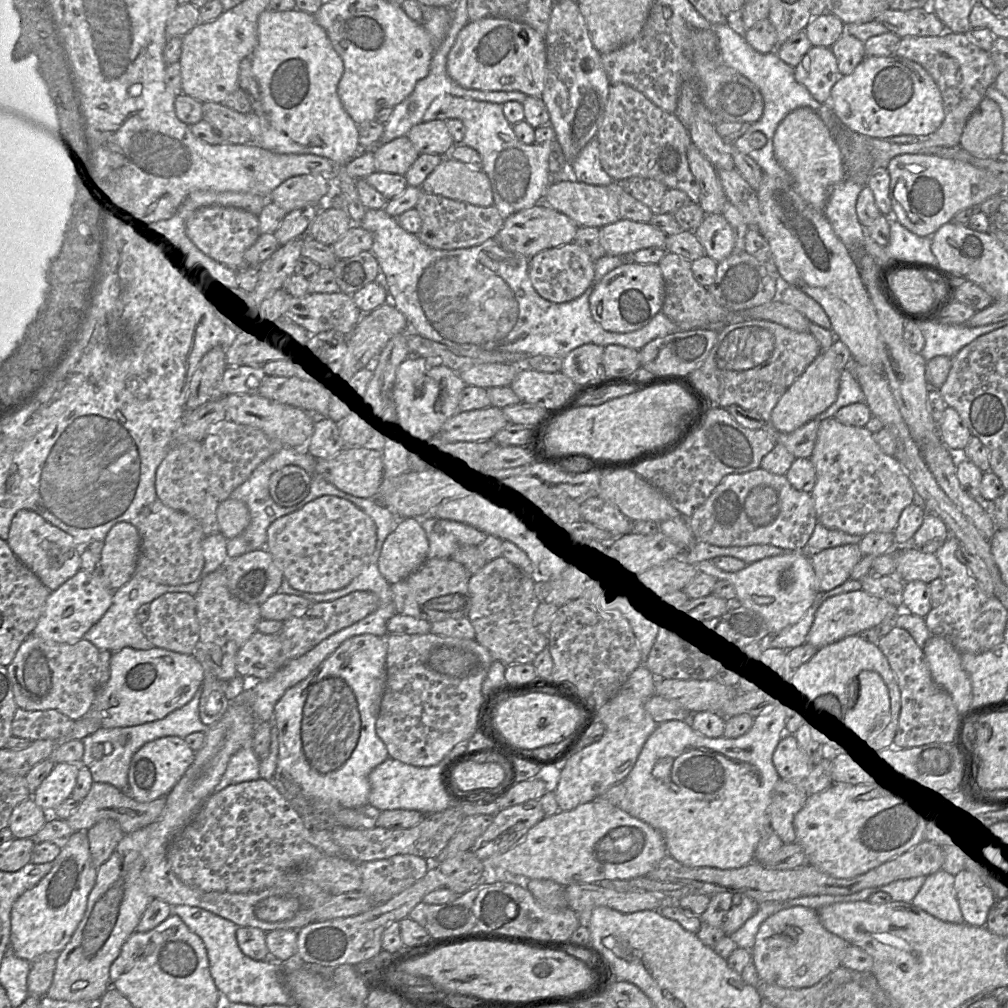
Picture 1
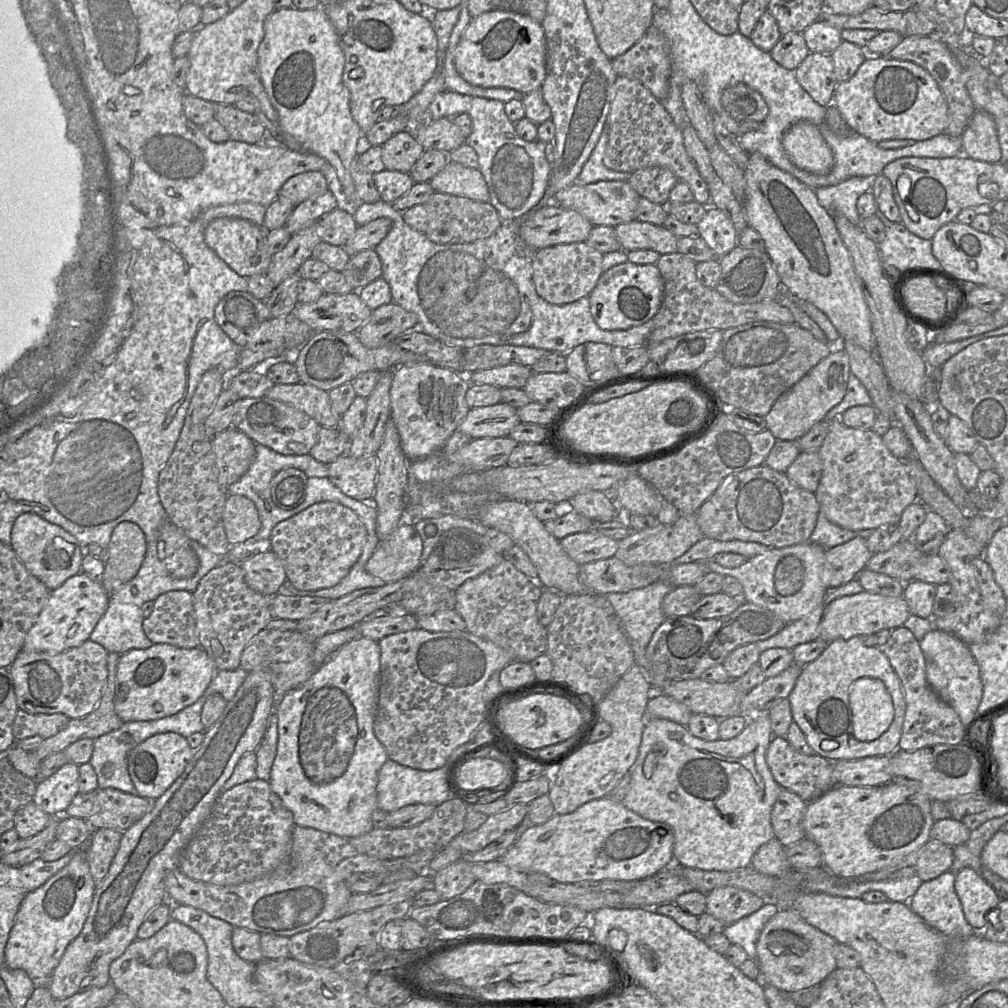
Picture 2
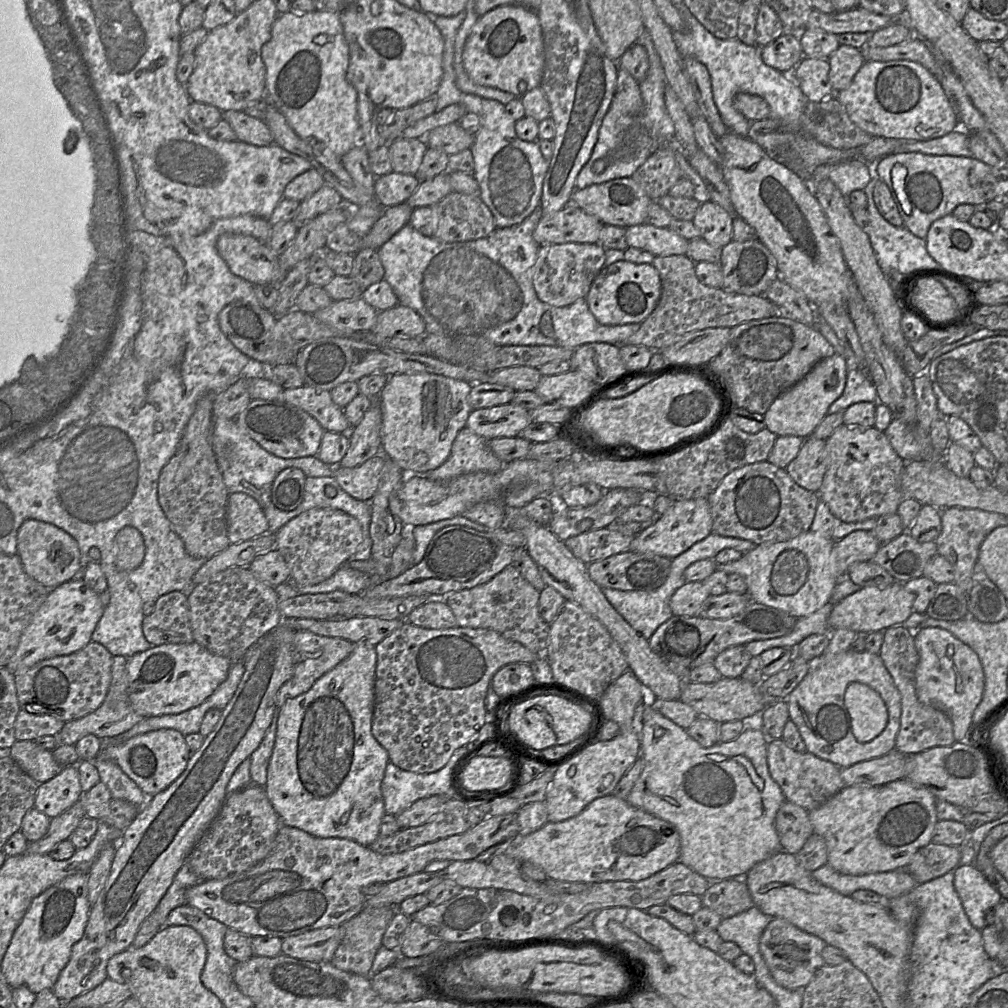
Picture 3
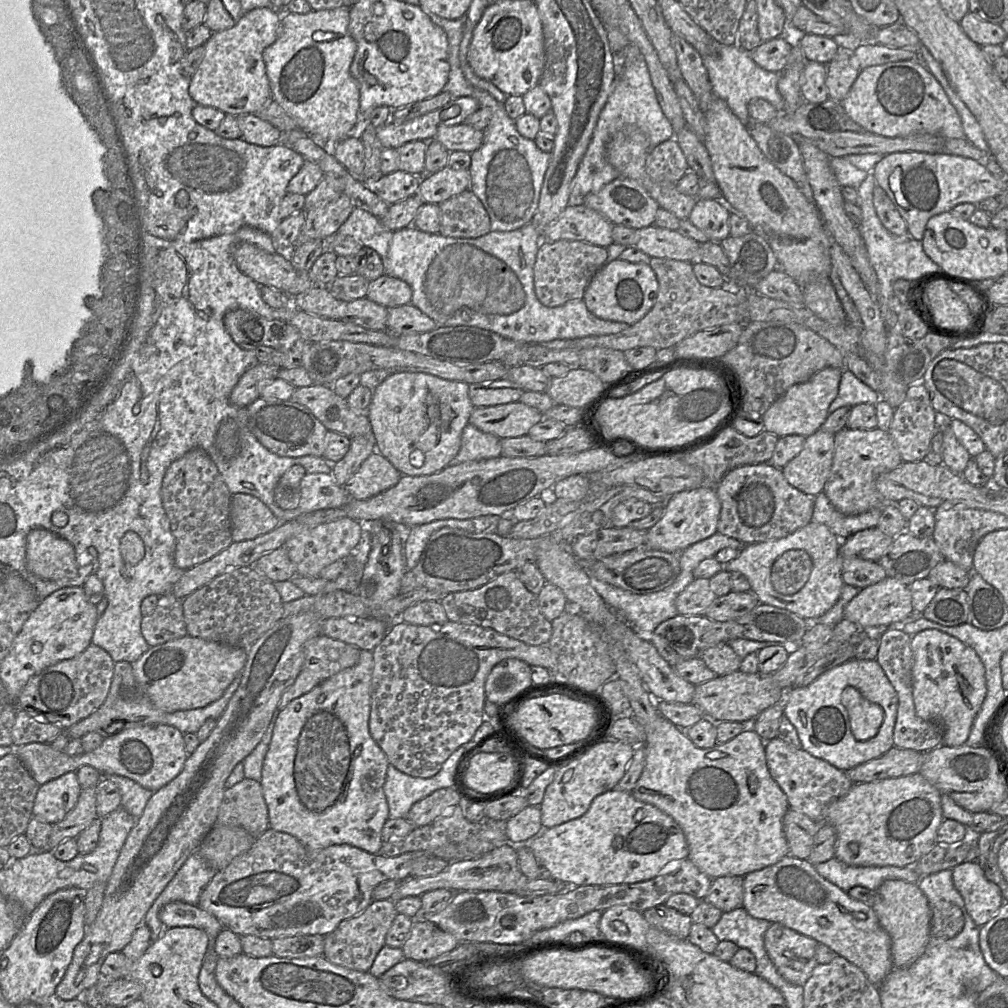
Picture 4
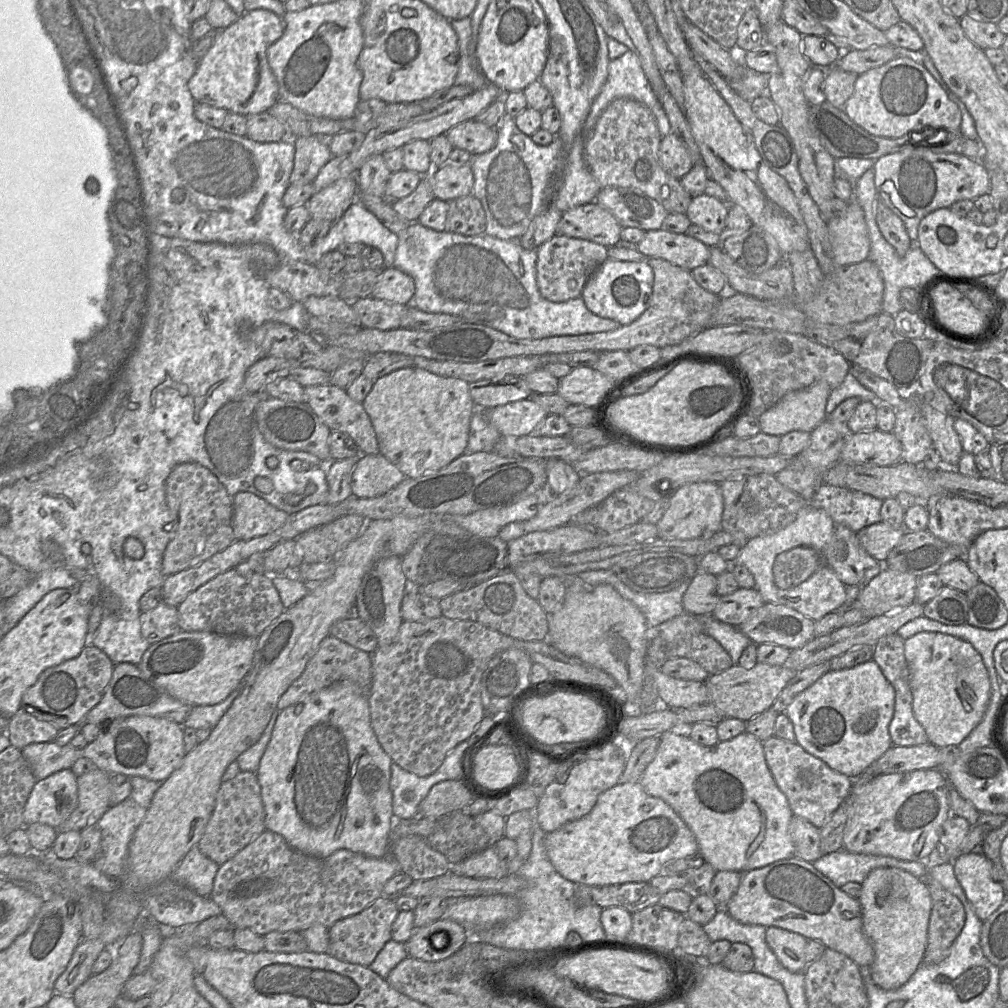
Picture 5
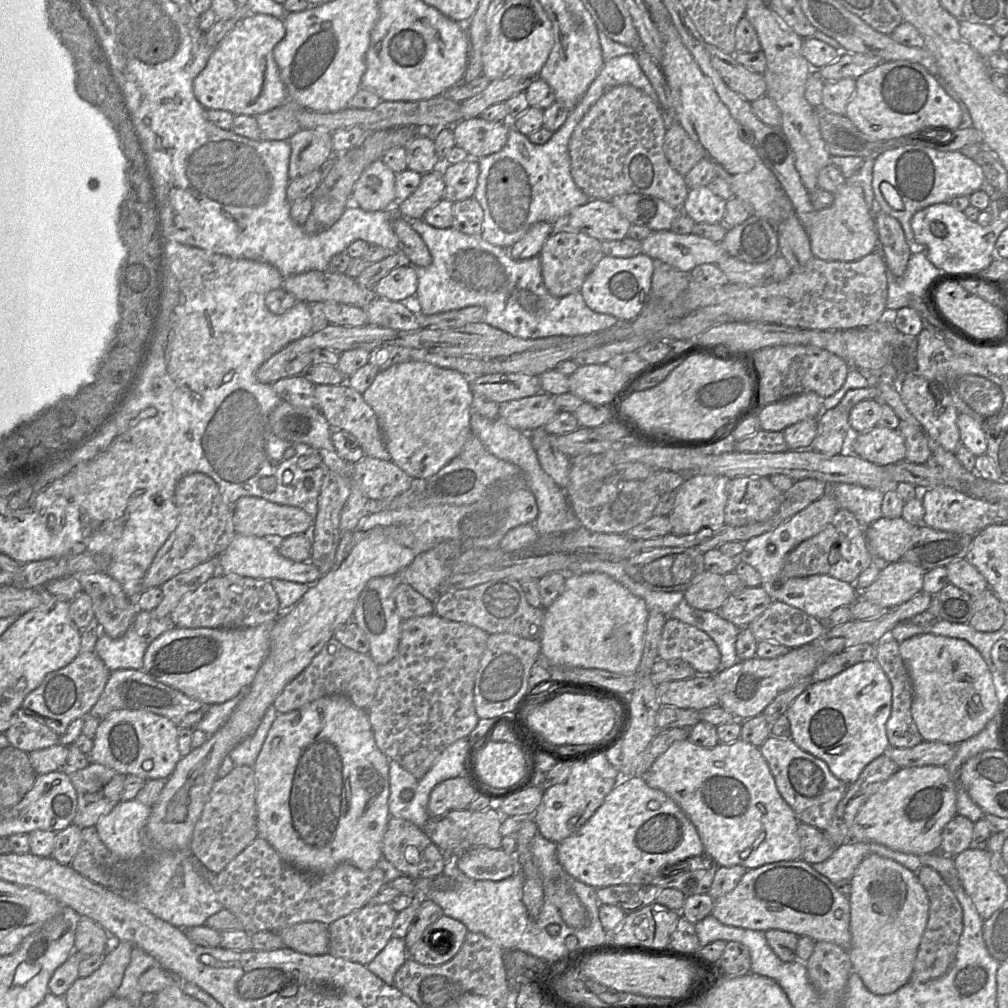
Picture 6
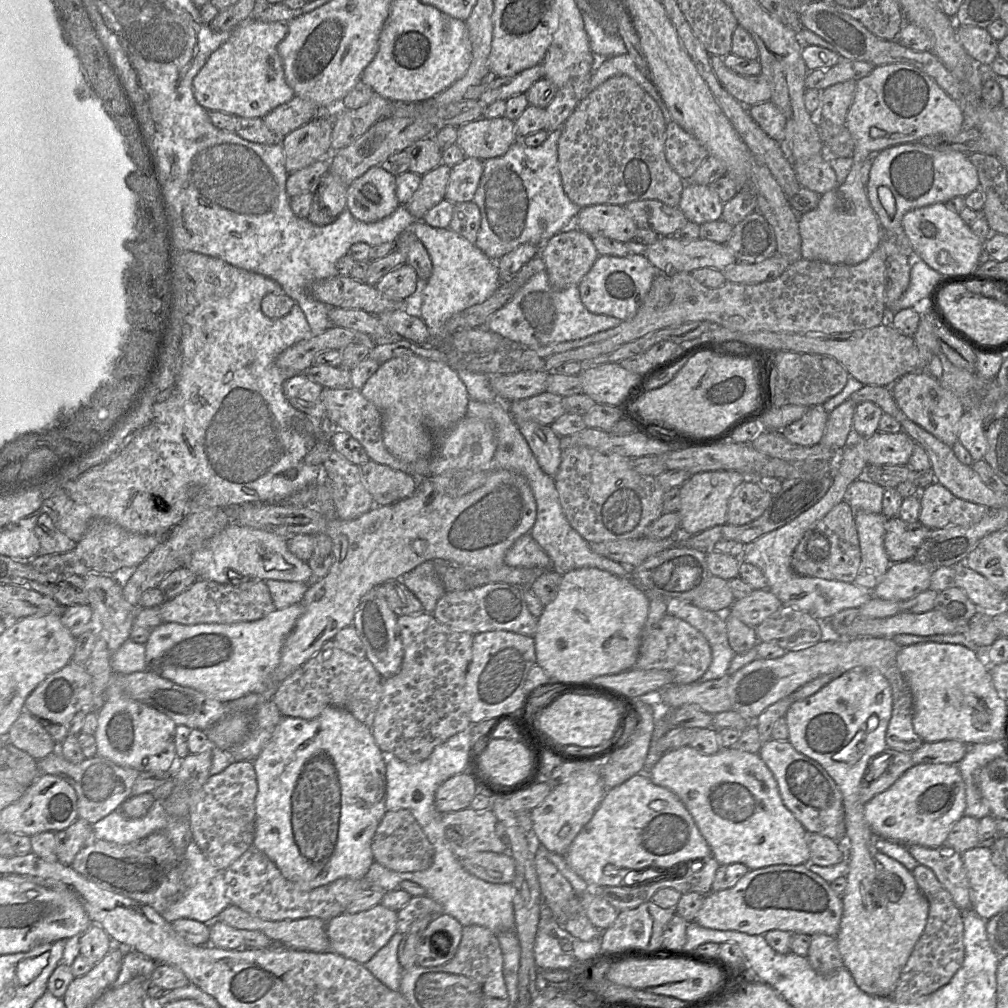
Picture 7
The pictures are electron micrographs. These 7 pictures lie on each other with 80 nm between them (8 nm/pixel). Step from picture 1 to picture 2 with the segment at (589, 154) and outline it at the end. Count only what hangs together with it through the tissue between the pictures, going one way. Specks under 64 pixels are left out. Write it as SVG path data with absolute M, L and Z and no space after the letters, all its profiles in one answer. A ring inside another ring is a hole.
M605 123L605 128L601 132L597 144L577 177L578 184L590 184L599 181L627 181L631 173L611 170L604 166L603 156L607 143L608 131Z

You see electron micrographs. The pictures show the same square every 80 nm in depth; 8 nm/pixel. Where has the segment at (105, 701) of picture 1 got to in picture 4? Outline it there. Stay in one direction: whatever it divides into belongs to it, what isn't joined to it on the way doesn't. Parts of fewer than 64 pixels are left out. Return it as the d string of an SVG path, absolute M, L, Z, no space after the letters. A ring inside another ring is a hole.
M186 635L182 638L150 647L137 661L131 663L135 678L151 702L161 711L173 713L205 707L218 700L243 671L248 649Z

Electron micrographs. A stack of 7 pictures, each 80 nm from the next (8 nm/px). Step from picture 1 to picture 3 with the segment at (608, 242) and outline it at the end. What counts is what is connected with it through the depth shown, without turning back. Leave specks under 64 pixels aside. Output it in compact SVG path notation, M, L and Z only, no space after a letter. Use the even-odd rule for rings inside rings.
M643 223L626 228L626 242L654 256L671 256L686 255L689 241L669 228Z

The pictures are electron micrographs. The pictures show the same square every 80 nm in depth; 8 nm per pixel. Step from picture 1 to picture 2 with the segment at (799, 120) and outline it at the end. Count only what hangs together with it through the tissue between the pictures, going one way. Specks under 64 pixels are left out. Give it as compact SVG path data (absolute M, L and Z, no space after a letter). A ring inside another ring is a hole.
M798 122L786 130L782 145L789 160L807 172L823 175L834 164L833 153L817 126Z

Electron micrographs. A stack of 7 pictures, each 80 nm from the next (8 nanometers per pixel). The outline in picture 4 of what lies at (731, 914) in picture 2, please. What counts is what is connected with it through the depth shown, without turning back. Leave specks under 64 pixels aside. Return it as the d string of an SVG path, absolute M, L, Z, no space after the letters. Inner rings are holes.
M721 876L712 879L704 900L720 909L729 912L741 908L744 899L743 877Z

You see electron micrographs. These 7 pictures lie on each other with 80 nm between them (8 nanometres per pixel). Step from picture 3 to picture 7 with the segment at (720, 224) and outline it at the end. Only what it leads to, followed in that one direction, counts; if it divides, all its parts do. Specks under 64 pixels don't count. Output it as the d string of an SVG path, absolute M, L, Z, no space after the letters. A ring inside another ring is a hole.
M686 182L678 207L688 221L700 225L721 219L723 205L708 185Z

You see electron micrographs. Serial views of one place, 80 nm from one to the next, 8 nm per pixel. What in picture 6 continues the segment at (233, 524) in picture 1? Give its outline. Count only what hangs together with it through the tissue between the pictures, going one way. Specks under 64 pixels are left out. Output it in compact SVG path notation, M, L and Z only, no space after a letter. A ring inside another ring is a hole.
M241 497L235 502L233 507L234 529L237 534L241 535L280 540L293 534L309 533L314 524L313 516L300 507L281 505L259 497Z

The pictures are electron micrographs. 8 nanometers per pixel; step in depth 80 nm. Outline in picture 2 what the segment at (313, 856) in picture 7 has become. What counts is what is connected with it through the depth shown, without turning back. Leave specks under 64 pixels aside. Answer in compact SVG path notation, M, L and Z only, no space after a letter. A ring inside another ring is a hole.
M359 636L342 645L302 686L286 693L275 706L278 742L269 784L292 813L295 825L342 837L357 837L374 828L372 814L378 808L378 773L389 758L373 730L379 683L378 641Z

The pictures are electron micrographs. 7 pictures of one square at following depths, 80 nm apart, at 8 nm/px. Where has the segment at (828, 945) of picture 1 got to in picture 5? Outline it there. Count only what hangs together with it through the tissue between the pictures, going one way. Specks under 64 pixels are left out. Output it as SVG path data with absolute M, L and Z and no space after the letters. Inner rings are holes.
M767 927L765 939L780 963L790 972L804 972L807 967L805 947L808 939L803 935L779 927Z

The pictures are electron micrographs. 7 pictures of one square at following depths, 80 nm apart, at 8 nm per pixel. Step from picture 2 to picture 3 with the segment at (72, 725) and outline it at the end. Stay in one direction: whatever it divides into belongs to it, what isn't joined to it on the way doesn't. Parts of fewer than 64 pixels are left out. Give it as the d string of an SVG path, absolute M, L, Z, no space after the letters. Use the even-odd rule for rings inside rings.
M122 655L113 657L112 677L107 695L103 703L90 714L69 722L66 722L62 730L54 735L57 746L75 745L81 738L87 735L95 735L98 738L112 738L130 730L144 718L132 708L128 697L128 658Z

